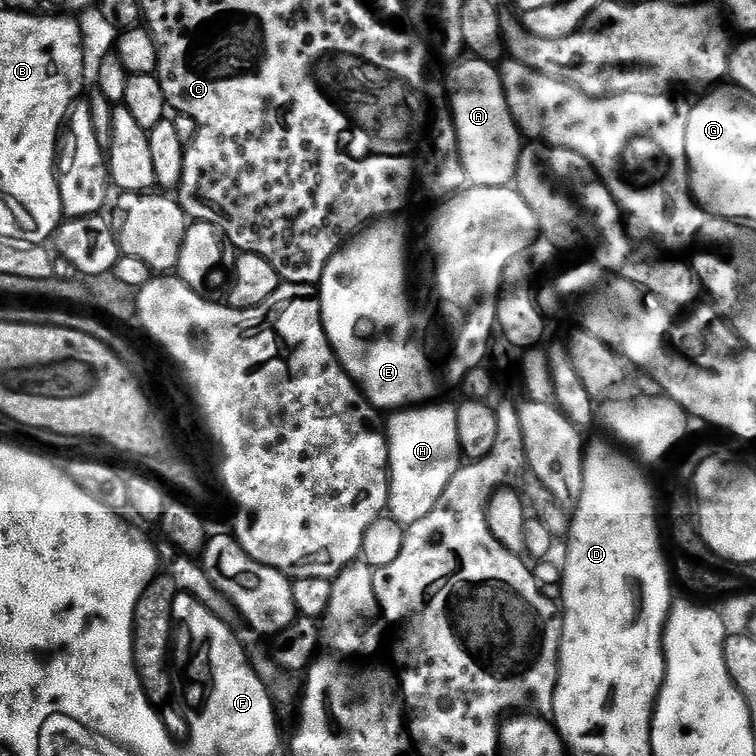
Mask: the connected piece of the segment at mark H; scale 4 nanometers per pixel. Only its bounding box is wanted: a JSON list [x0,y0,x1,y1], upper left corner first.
[386,406,462,526]

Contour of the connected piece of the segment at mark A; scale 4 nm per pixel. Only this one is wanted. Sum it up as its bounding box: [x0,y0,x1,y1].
[450,59,524,187]

